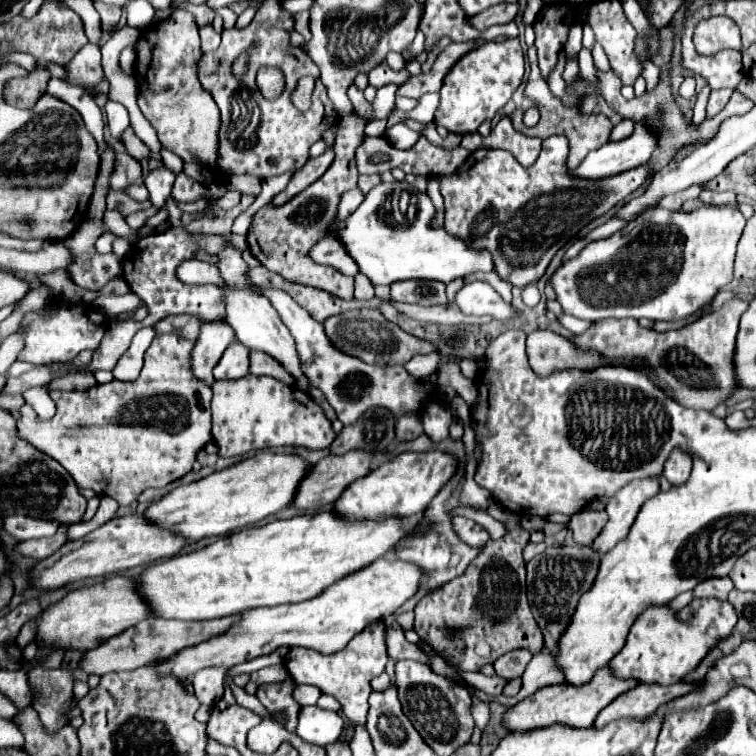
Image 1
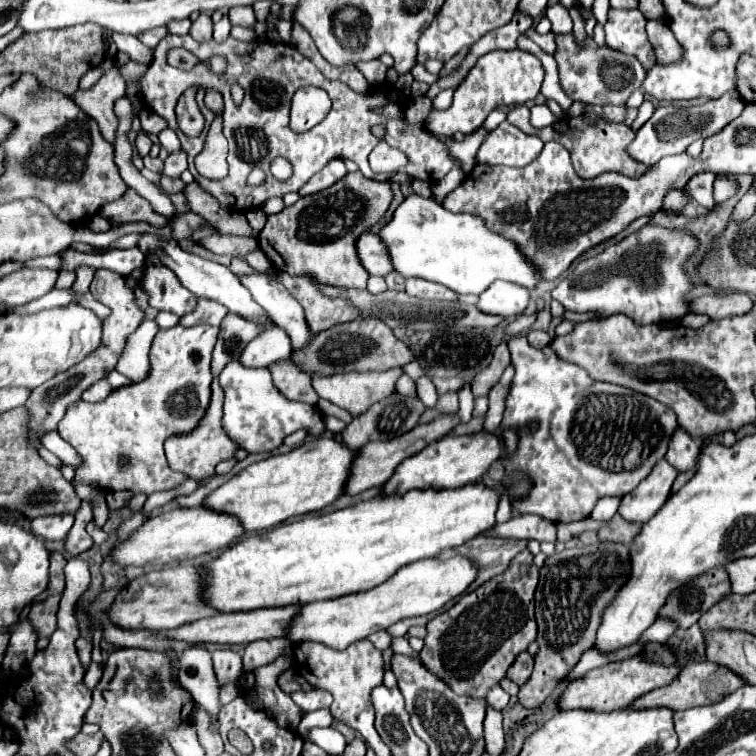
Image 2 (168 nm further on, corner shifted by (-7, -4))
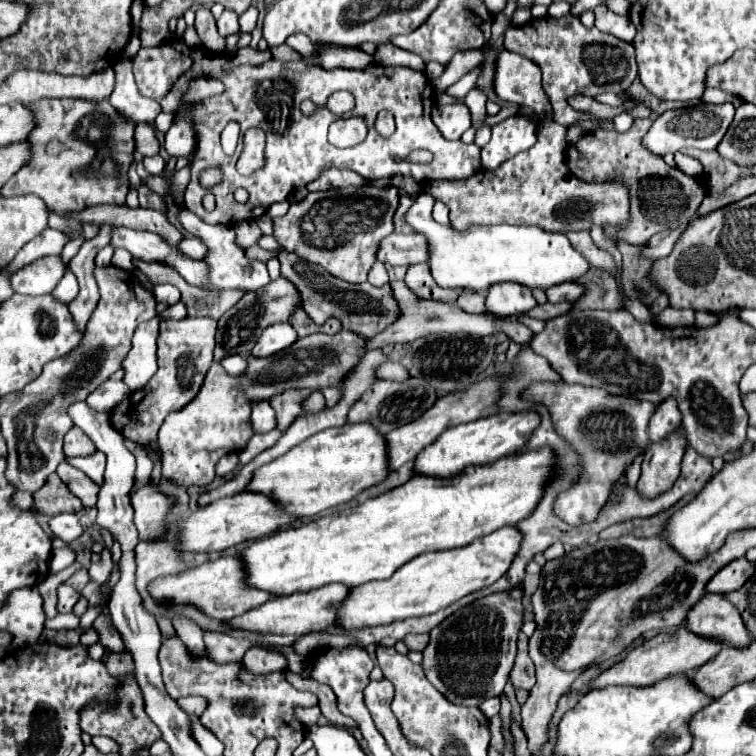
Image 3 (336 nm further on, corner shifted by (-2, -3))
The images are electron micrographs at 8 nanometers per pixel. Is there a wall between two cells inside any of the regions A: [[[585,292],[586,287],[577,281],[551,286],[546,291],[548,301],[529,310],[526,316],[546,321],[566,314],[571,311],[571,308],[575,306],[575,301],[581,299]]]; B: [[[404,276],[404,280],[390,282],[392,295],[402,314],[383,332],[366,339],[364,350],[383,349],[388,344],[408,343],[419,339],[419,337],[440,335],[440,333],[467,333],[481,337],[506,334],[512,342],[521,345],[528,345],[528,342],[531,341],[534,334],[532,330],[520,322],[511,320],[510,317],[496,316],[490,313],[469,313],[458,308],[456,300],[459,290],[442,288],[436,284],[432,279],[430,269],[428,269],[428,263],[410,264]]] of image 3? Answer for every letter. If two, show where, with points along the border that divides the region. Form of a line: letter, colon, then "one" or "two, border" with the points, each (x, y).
A: two, border (547, 301), (561, 301), (574, 301)
B: two, border (404, 280), (404, 283), (416, 295), (423, 298), (455, 303)

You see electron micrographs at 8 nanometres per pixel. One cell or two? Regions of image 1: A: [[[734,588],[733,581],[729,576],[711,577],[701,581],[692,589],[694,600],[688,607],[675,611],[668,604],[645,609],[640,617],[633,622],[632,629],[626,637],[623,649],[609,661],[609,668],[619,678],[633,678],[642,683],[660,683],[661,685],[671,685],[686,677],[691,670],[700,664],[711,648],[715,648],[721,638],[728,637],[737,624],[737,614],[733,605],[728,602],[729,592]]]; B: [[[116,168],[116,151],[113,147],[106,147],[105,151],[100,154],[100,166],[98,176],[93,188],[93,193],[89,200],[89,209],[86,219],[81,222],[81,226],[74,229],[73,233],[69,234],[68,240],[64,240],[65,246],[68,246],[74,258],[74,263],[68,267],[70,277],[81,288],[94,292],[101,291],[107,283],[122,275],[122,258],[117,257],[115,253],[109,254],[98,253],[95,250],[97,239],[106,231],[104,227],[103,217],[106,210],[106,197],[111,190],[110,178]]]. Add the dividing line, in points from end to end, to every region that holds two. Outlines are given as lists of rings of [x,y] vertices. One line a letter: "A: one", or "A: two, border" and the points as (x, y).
A: two, border (694, 600), (702, 597), (727, 600)
B: one

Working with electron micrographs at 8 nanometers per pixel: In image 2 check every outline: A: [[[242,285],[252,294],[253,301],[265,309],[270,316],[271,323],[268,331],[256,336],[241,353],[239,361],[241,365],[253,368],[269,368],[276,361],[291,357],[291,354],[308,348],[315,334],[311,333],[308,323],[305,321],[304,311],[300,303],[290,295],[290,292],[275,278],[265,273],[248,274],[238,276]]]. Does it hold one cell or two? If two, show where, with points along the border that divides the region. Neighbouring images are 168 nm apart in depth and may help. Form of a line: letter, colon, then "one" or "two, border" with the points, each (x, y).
A: two, border (272, 323), (274, 322), (285, 332), (293, 352)

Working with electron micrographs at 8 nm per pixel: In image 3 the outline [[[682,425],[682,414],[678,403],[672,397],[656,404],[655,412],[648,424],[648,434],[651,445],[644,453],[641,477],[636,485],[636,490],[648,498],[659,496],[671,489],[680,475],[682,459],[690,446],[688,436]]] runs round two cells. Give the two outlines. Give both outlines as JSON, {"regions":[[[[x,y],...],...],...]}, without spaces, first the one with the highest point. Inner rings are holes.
{"regions":[[[[672,397],[656,404],[655,412],[648,424],[649,439],[652,442],[660,442],[676,432],[682,425],[682,414],[678,403]]],[[[682,426],[668,438],[652,442],[644,453],[636,490],[651,498],[671,489],[680,475],[682,459],[689,446],[687,433]]]]}

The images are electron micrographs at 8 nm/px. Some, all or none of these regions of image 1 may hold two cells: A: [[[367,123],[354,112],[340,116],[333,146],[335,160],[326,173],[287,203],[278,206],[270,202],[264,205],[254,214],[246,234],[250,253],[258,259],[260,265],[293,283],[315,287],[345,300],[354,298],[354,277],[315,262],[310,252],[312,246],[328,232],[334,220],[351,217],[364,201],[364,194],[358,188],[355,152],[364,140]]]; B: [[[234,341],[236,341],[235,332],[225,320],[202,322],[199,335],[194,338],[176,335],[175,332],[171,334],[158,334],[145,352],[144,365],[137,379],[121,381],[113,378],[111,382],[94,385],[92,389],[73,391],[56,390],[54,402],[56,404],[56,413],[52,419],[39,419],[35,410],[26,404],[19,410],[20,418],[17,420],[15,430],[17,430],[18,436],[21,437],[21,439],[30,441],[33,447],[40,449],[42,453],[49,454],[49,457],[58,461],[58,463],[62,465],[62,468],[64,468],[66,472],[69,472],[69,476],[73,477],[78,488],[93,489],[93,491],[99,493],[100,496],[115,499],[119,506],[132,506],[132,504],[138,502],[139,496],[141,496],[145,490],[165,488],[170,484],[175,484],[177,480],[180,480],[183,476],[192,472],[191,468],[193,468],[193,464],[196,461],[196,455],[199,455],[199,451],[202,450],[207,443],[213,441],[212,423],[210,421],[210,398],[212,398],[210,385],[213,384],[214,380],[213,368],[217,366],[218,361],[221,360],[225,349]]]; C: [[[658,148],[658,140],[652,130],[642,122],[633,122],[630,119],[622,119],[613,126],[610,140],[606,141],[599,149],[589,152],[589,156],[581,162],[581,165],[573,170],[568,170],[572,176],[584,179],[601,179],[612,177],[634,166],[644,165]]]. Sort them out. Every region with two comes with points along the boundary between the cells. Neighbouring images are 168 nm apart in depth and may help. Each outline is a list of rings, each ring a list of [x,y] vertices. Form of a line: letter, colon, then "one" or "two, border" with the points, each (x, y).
A: two, border (357, 188), (350, 188), (340, 197), (337, 205), (338, 218)
B: two, border (194, 338), (195, 344), (191, 351), (191, 370), (209, 385)
C: two, border (636, 122), (633, 130), (627, 136), (610, 140)

